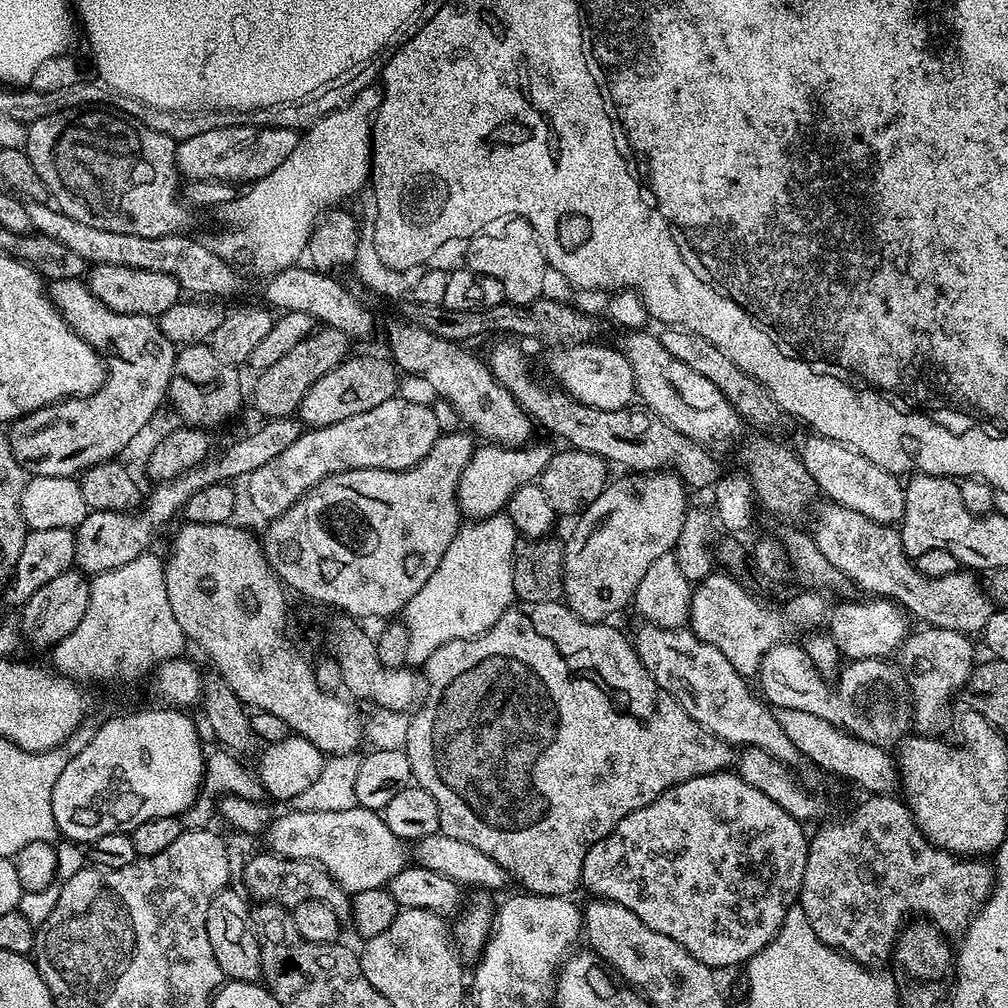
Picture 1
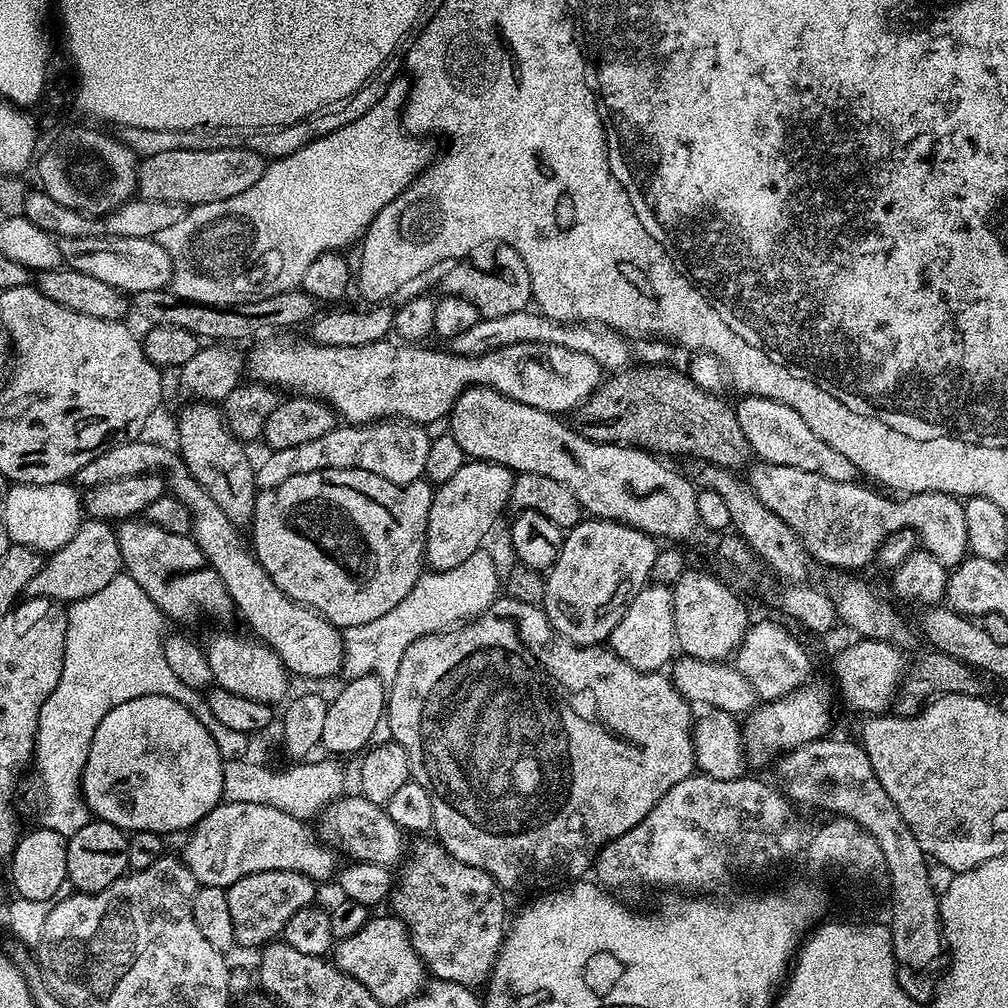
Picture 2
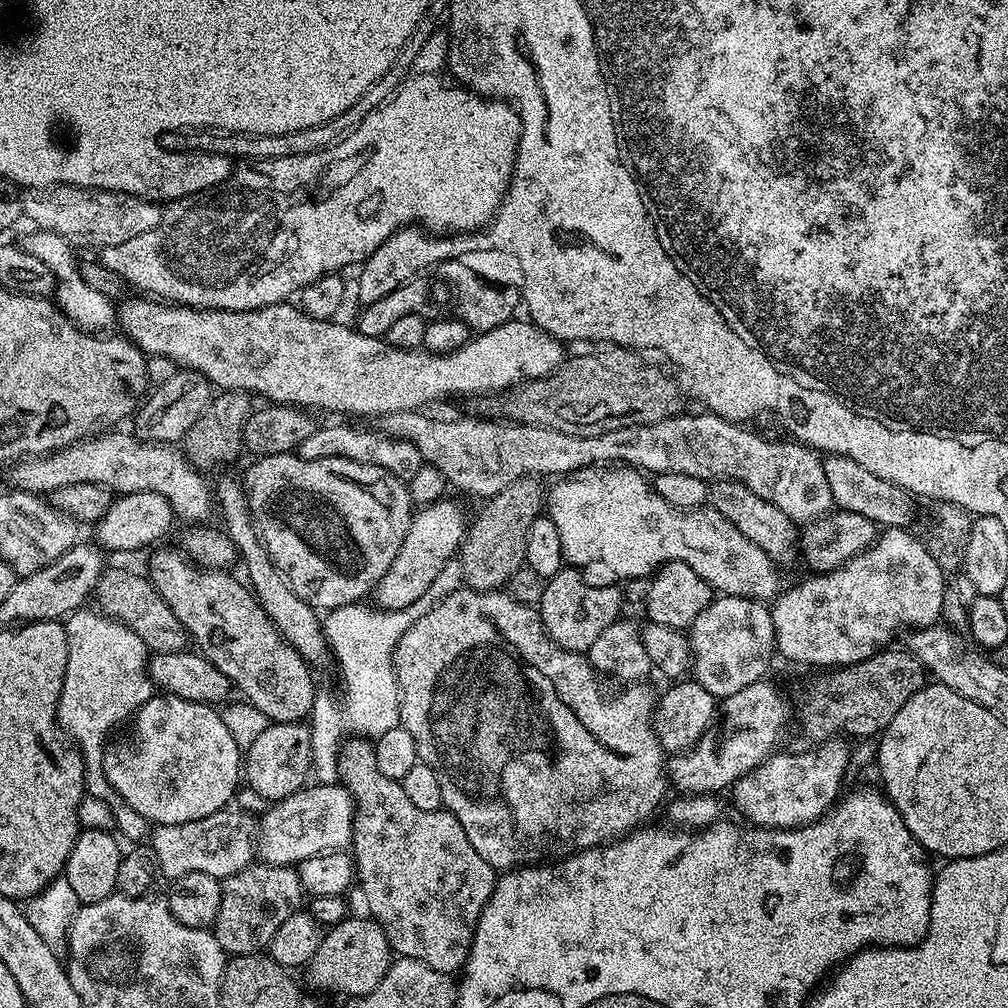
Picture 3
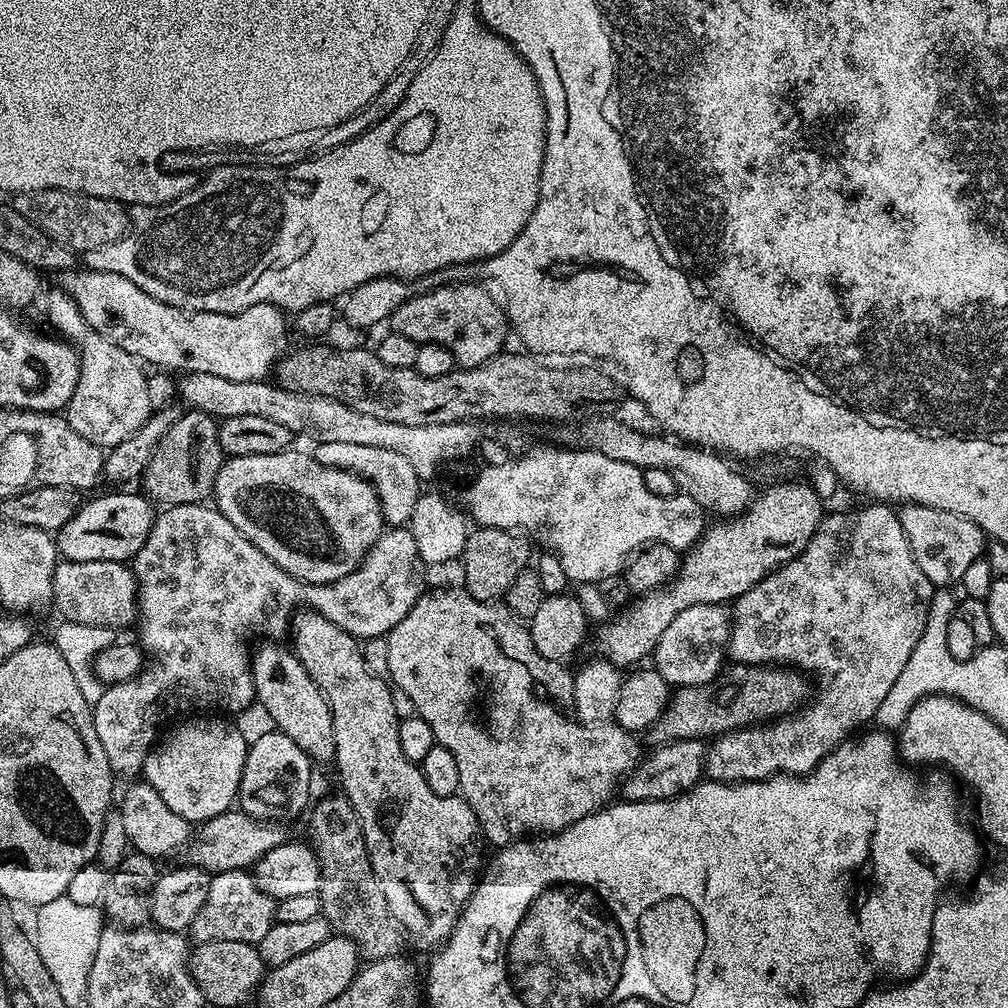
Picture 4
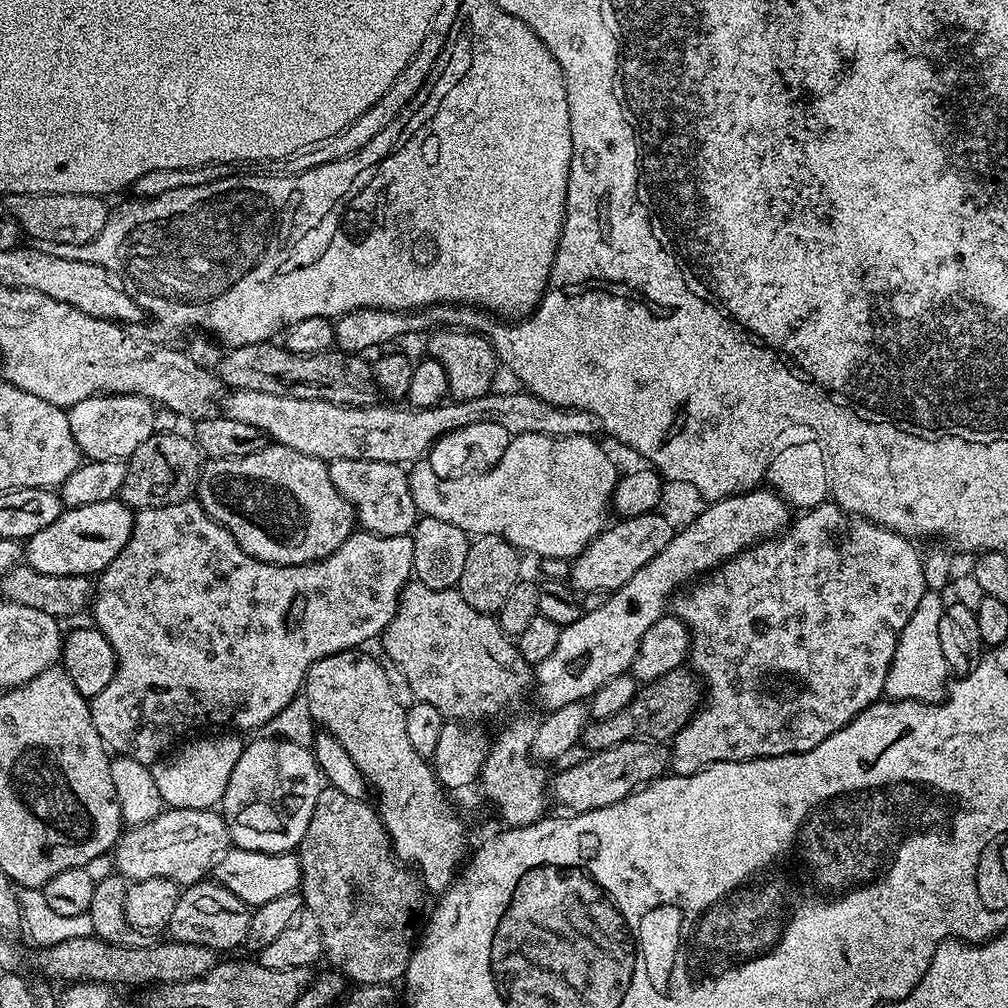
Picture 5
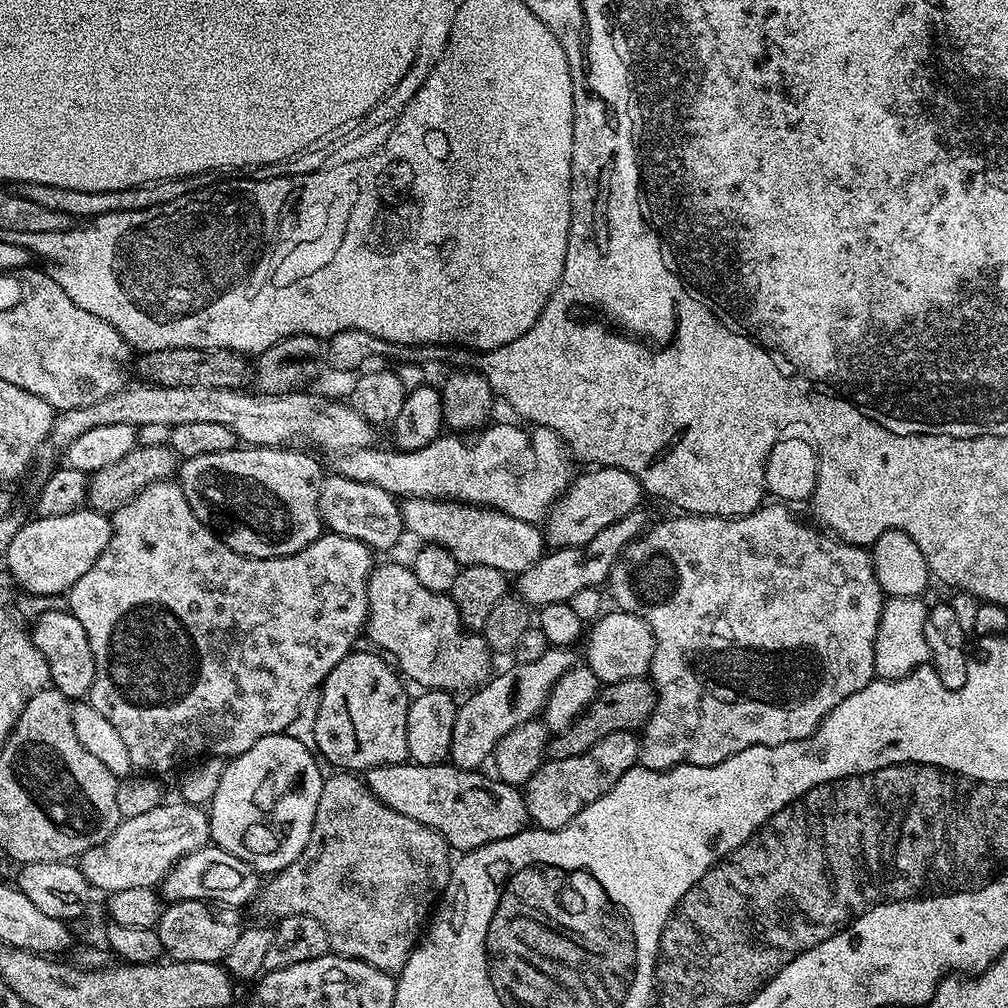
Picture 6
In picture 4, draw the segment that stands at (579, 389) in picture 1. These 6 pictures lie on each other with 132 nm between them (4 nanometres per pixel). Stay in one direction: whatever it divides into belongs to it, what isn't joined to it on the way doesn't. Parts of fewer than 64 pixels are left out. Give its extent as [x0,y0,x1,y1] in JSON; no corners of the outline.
[58,266,290,382]

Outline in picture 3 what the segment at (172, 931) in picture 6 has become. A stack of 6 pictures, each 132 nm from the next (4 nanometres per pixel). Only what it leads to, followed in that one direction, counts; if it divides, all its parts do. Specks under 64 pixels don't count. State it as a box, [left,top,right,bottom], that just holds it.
[214,862,306,956]

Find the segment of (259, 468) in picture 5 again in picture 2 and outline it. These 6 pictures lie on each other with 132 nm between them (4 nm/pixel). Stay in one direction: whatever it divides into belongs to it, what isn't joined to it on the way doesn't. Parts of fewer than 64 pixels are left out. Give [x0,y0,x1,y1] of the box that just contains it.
[250,468,434,629]

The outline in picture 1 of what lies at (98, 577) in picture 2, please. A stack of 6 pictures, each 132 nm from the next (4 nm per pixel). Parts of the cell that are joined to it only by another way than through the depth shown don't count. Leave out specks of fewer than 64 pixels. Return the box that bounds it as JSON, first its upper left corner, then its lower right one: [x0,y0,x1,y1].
[74,415,305,574]

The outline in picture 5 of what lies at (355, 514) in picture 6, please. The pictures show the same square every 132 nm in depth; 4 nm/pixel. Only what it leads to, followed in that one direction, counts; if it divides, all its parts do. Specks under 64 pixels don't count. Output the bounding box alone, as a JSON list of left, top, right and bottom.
[327,458,416,536]

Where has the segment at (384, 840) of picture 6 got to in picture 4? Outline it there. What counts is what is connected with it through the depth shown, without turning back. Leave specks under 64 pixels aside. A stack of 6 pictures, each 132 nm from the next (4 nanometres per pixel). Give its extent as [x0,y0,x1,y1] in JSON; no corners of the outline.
[308,794,406,962]

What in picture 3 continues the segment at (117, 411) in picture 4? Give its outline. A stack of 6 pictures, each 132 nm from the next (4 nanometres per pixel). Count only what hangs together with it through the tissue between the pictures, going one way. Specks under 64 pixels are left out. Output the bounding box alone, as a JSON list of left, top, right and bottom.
[20,229,118,334]

